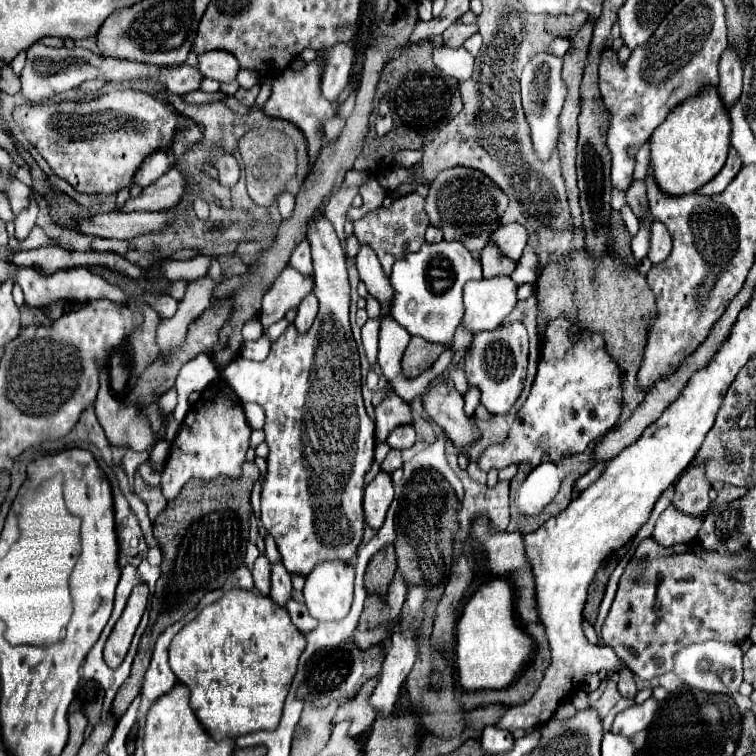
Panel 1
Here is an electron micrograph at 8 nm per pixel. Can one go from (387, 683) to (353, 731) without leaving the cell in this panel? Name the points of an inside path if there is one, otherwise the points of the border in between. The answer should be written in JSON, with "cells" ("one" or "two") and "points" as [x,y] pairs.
{"cells":"two","points":[[377,678],[377,685],[375,686],[373,693],[370,695],[370,698],[368,699],[368,703],[377,711],[377,714]]}

